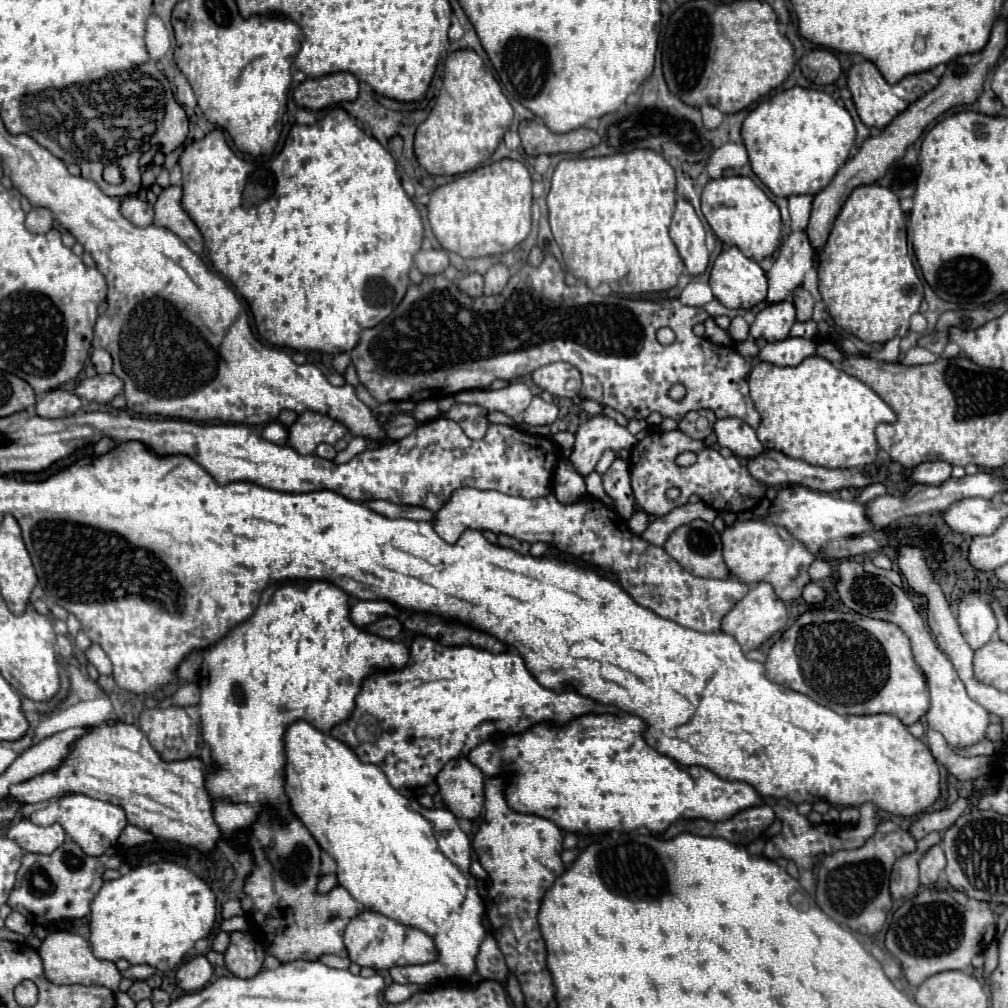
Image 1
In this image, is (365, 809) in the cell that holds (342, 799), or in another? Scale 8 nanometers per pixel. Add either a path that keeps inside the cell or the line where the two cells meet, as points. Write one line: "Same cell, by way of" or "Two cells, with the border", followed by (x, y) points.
Same cell, by way of (353, 805)

